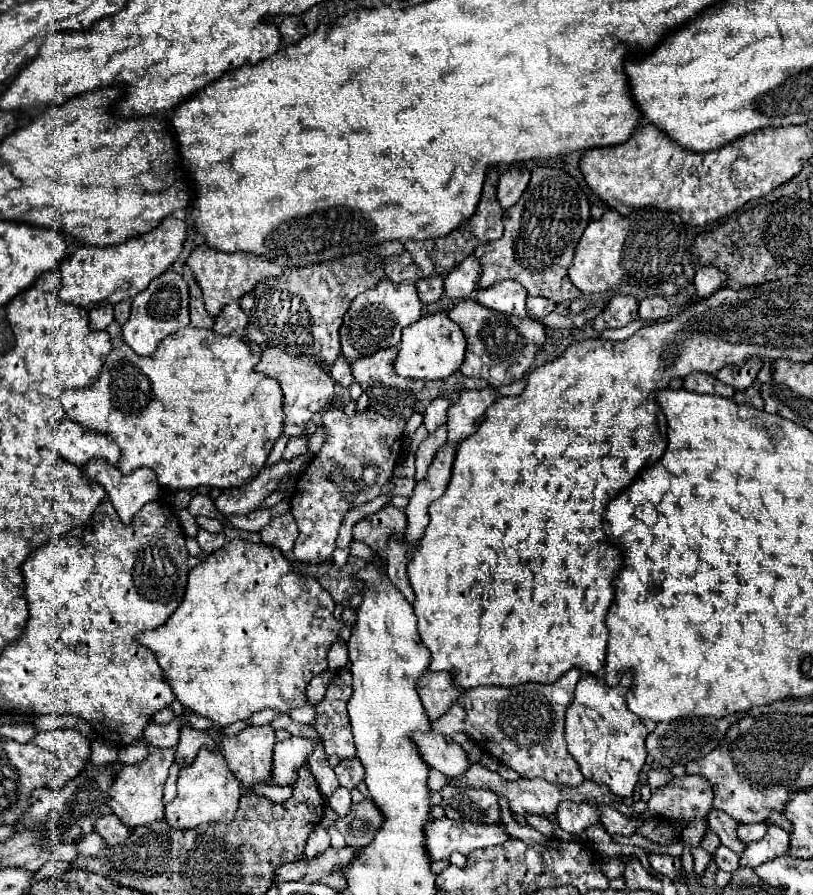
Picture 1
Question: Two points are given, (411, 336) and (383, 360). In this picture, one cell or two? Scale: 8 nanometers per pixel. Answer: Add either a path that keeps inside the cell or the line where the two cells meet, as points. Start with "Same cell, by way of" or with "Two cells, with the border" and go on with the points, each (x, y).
Two cells, with the border (398, 346), (394, 369), (400, 377), (413, 379), (414, 381), (447, 379)

